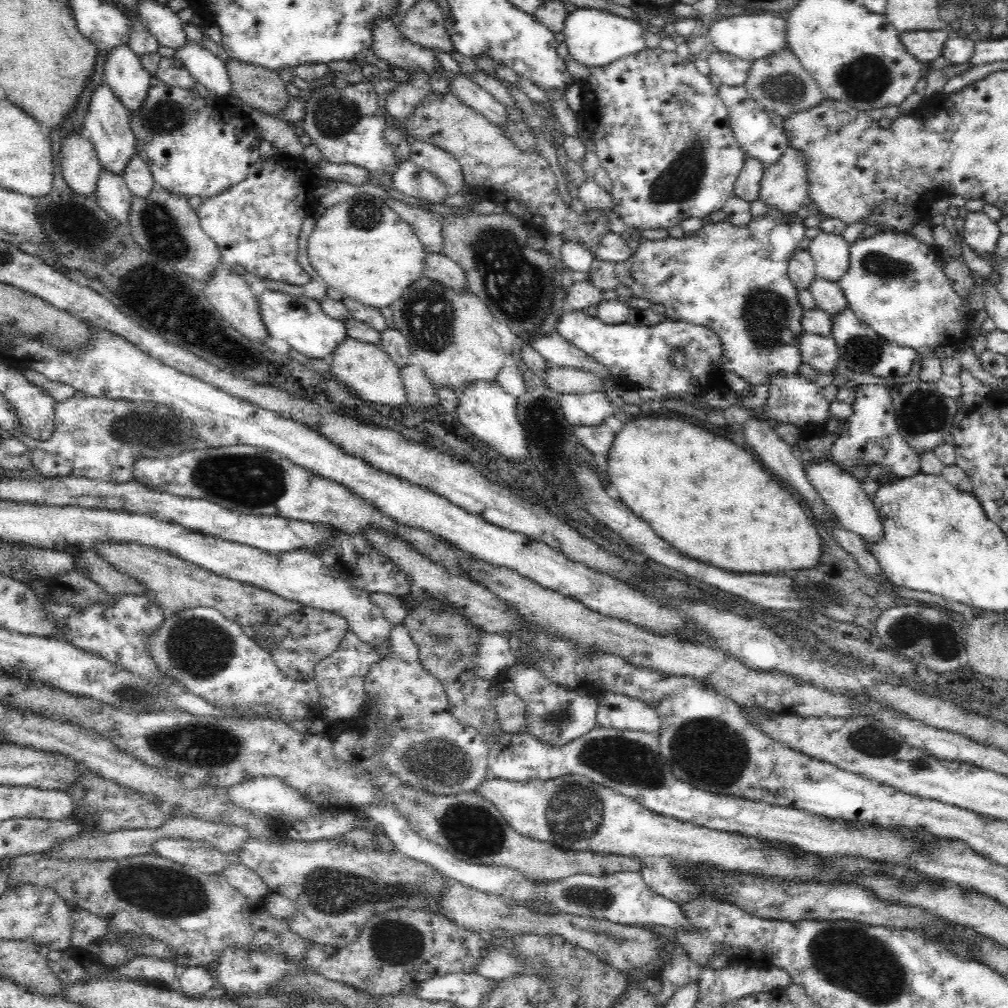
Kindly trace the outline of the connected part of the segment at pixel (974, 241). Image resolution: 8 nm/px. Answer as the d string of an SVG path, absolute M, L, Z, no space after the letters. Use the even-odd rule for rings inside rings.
M966 212L964 218L964 240L968 242L968 246L980 258L988 258L990 254L994 254L998 238L1002 236L996 216L990 216L986 212Z

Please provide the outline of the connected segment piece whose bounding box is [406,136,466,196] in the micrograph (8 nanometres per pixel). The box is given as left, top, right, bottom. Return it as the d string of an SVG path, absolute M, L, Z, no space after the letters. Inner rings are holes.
M406 136L406 142L410 144L410 158L418 168L436 174L436 178L446 184L446 192L450 196L462 192L462 186L466 186L466 178L458 160L450 152L428 142L420 142L412 136Z

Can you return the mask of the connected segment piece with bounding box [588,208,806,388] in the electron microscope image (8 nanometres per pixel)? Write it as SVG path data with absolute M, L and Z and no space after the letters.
M768 208L768 212L766 212L766 216L762 216L762 218L752 218L752 222L746 226L746 228L736 228L736 226L732 226L732 222L728 222L728 220L722 220L722 222L712 222L712 224L706 224L706 226L702 226L700 230L696 230L696 232L692 232L692 234L686 234L684 238L664 238L664 240L642 240L640 242L640 248L638 248L638 252L632 256L632 258L628 258L626 262L620 262L620 264L610 264L610 262L604 262L604 260L592 260L592 264L590 264L590 270L588 270L588 274L590 274L590 284L594 284L594 288L598 288L598 290L616 290L616 286L620 286L620 284L624 284L624 286L628 286L630 290L632 290L632 294L636 296L636 298L646 298L646 300L650 300L652 304L662 304L664 306L664 310L666 310L666 316L668 316L668 320L680 320L680 322L688 322L688 324L696 324L696 326L704 326L704 328L710 328L710 330L714 330L718 336L720 336L720 340L722 340L722 360L720 360L720 368L722 368L722 372L732 372L732 374L738 374L738 376L742 376L752 388L754 386L760 386L760 384L770 384L770 380L772 380L772 376L776 376L776 374L798 374L798 368L800 368L800 364L804 362L802 360L802 354L800 354L800 344L798 344L798 340L800 340L800 334L804 332L804 328L802 328L802 322L800 322L800 318L802 318L802 314L804 314L804 308L800 306L800 302L798 302L798 288L796 288L796 284L792 282L792 278L790 278L790 274L788 274L788 262L790 262L790 258L792 258L792 254L800 248L800 242L806 238L806 228L804 228L804 220L800 220L796 214L782 214L782 212L778 212L778 210L774 210L774 208Z

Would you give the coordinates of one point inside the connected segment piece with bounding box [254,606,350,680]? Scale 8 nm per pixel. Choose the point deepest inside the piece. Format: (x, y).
(304, 638)

